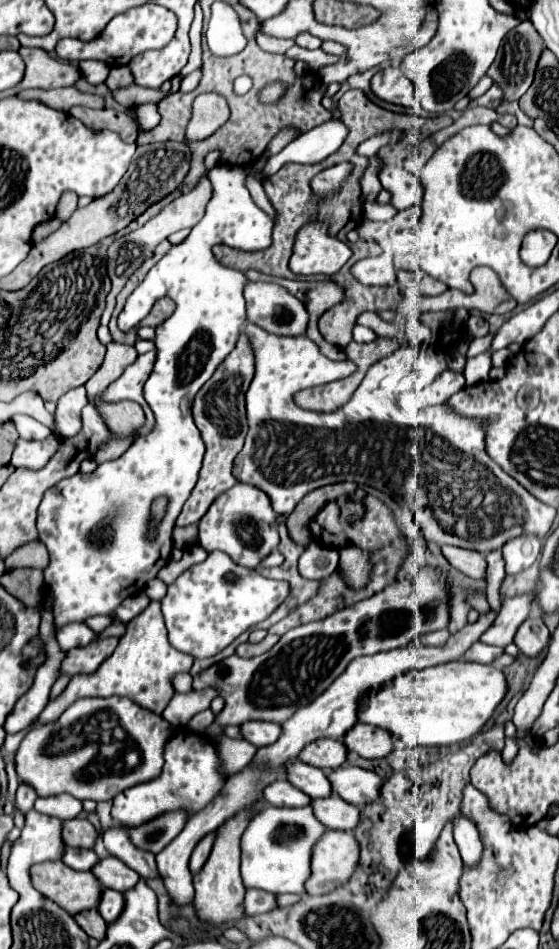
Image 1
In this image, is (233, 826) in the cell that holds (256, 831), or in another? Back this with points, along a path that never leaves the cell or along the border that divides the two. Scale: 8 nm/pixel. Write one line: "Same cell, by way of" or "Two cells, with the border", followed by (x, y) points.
Two cells, with the border (245, 889), (240, 871), (240, 843), (242, 835), (244, 834), (246, 827), (248, 827), (248, 825), (250, 824), (254, 812)

